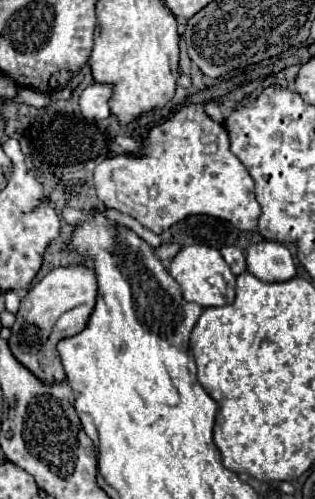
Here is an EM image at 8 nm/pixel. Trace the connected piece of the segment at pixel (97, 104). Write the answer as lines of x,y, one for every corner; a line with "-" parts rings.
94,83
94,85
86,87
80,95
82,115
86,115
90,119
110,117
110,99
112,99
112,85

